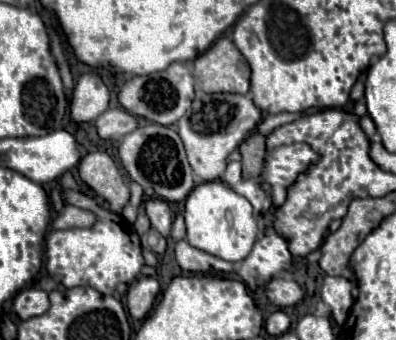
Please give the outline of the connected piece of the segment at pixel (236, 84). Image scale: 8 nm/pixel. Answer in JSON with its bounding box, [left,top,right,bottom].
[196,38,250,94]

